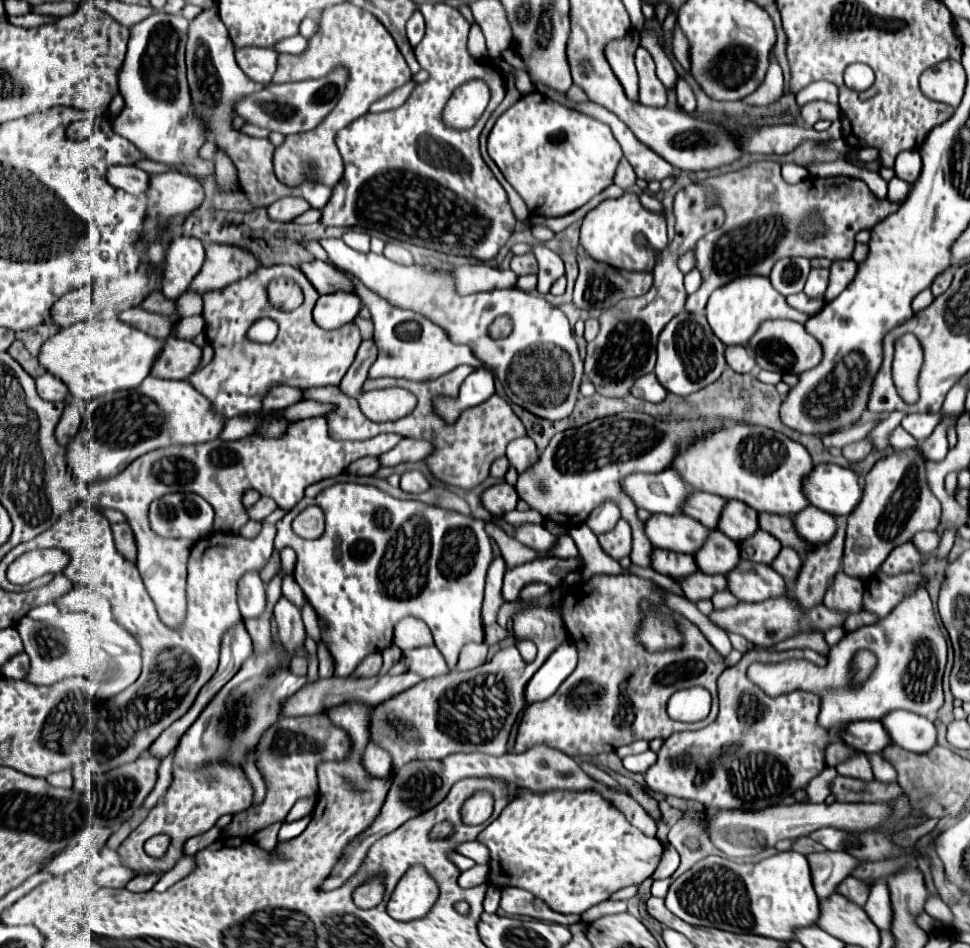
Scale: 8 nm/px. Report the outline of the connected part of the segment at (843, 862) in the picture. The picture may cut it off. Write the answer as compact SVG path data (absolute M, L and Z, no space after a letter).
M813 852L807 854L807 862L811 868L813 888L819 898L825 898L835 892L837 882L849 876L849 872L859 864L855 858L851 858L845 852Z

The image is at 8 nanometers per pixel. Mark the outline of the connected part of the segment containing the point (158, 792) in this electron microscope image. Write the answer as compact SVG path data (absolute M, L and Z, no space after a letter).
M172 752L161 760L155 787L143 803L145 809L150 810L153 808L157 802L163 798L171 785L173 779L173 758L174 753Z

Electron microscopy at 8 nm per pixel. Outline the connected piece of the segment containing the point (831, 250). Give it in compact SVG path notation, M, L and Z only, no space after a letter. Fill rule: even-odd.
M771 160L751 162L737 172L707 178L703 184L717 190L717 202L725 210L725 224L703 236L695 246L697 268L703 276L703 282L697 292L687 296L687 312L703 312L711 292L739 276L767 276L773 264L785 256L819 256L829 260L851 258L855 248L855 234L861 230L871 230L889 214L897 212L901 204L887 198L879 200L863 180L849 176L807 176L799 184L791 186L781 178L779 164ZM811 214L821 218L825 232L811 240L799 238L799 226L803 224L803 218Z

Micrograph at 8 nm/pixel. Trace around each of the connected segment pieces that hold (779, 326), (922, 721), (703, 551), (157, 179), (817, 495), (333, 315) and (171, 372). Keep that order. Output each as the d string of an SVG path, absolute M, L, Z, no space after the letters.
M765 320L759 324L759 330L747 342L747 350L753 354L757 366L761 370L777 370L777 372L791 372L801 374L805 370L815 368L821 362L821 346L819 342L805 332L799 322L791 320Z
M895 710L895 712L889 712L887 718L883 716L881 724L887 730L891 742L905 750L921 754L937 744L935 742L937 732L933 722L929 722L927 718L919 714Z
M717 528L709 532L707 540L693 558L705 574L727 574L741 560L739 546Z
M161 172L149 178L147 216L153 220L187 214L201 206L203 186L199 180L181 172Z
M817 464L803 478L803 494L809 504L833 516L847 516L861 500L859 476L837 464Z
M333 292L333 294L323 294L319 296L313 318L315 322L325 328L325 330L335 330L359 314L361 300L355 294L349 292Z
M167 338L155 364L151 368L151 376L167 378L167 380L187 380L201 362L201 348L191 340Z

